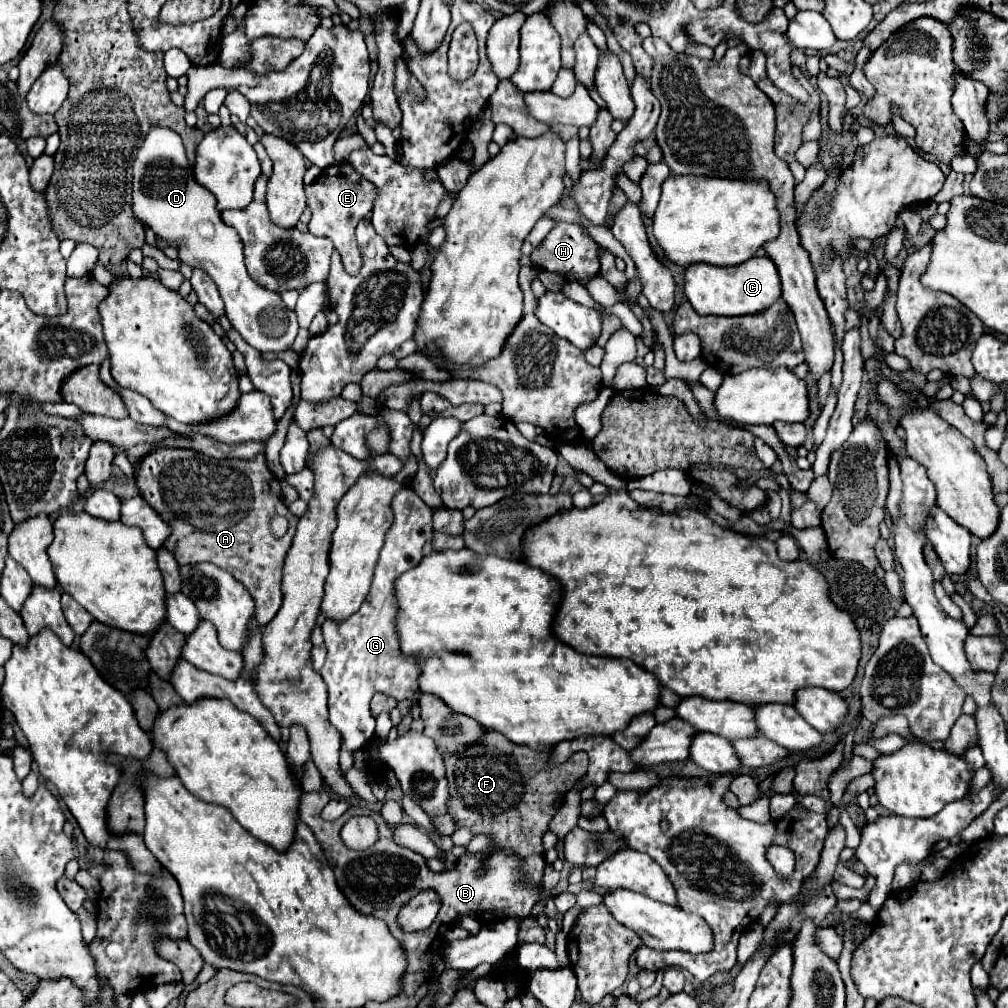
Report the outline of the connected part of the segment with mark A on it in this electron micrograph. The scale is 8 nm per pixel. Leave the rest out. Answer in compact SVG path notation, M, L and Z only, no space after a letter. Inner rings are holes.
M159 446L153 452L145 454L135 466L135 484L139 488L141 498L159 512L159 516L171 526L171 536L165 540L165 548L177 556L179 564L197 564L197 562L213 562L223 570L229 570L253 596L257 602L257 622L267 626L283 604L283 562L285 548L289 552L291 540L295 534L297 518L287 510L281 500L281 490L277 486L277 494L273 492L271 500L271 480L275 476L267 470L265 454L253 460L217 460L187 448L165 448ZM273 516L285 516L289 520L289 530L283 538L275 538L271 532Z

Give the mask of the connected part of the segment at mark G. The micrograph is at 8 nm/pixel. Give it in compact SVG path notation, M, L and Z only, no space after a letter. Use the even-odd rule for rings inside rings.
M403 488L395 494L393 502L393 524L385 534L385 544L379 554L375 568L375 578L365 598L365 604L341 624L325 620L321 626L327 660L321 668L321 676L329 688L329 722L341 732L339 768L345 774L353 766L353 752L365 746L375 730L375 718L369 712L369 700L375 692L393 696L395 700L413 700L417 696L417 664L415 660L405 660L397 648L397 634L393 628L395 620L395 596L393 580L423 556L423 544L433 536L433 510L411 490Z

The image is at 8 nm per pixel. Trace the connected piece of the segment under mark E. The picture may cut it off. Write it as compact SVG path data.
M341 162L341 164L333 164L331 168L323 170L321 176L313 184L305 186L305 194L307 194L307 206L313 212L311 222L309 222L309 232L315 236L331 238L335 248L341 254L345 272L351 276L357 276L363 262L361 262L357 240L355 240L355 226L375 206L379 188L371 184L369 180L365 180L365 176L361 176L349 162Z

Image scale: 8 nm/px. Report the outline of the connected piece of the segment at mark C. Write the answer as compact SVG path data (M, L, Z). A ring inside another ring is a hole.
M755 256L749 262L729 268L697 264L685 270L685 296L697 314L751 316L767 310L781 298L781 280L769 256Z

